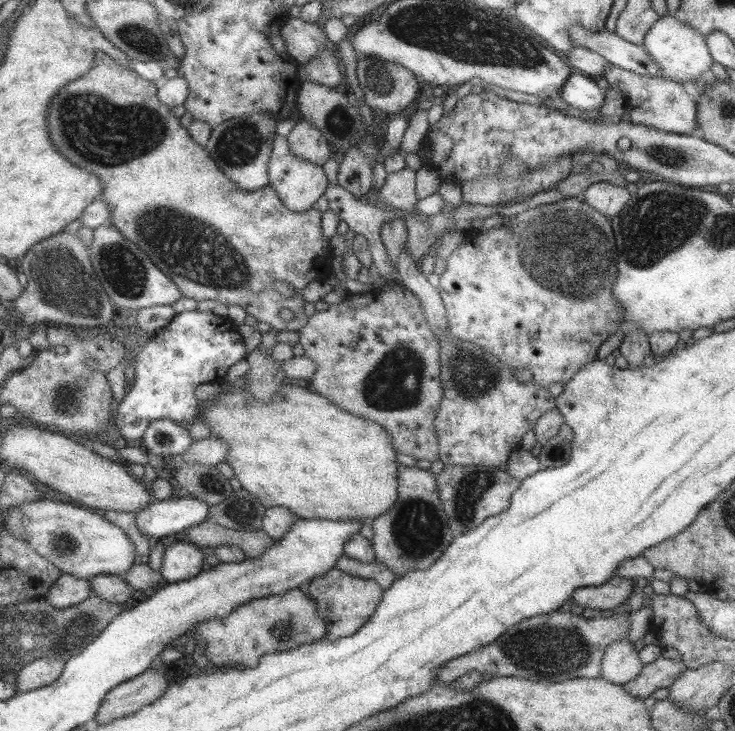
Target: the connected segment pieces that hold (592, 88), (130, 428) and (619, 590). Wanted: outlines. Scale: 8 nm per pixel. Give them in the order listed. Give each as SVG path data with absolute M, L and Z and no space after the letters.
M571 72L560 93L560 100L568 105L569 110L597 110L604 99L605 92L597 86L595 78L575 72Z
M197 309L177 313L169 324L136 344L131 347L137 353L134 379L117 404L114 418L114 426L125 441L142 438L151 421L165 418L179 423L199 419L201 402L195 398L195 386L221 380L229 366L246 359L237 325L228 317Z
M612 576L602 586L583 586L576 589L571 596L572 603L583 608L592 608L595 612L613 609L615 606L625 602L634 588L631 579Z

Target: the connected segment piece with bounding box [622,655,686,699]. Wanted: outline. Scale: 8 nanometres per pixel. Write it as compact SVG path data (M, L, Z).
M659 655L653 662L642 665L634 680L629 680L622 688L630 696L646 699L657 689L669 687L685 669L682 660L675 662Z

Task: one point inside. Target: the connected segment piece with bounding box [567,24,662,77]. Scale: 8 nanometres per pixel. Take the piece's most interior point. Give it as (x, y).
(619, 52)

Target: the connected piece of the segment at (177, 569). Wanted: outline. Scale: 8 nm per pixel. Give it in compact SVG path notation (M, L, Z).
M178 539L169 544L160 560L160 573L164 583L175 583L197 577L206 551L197 545Z

